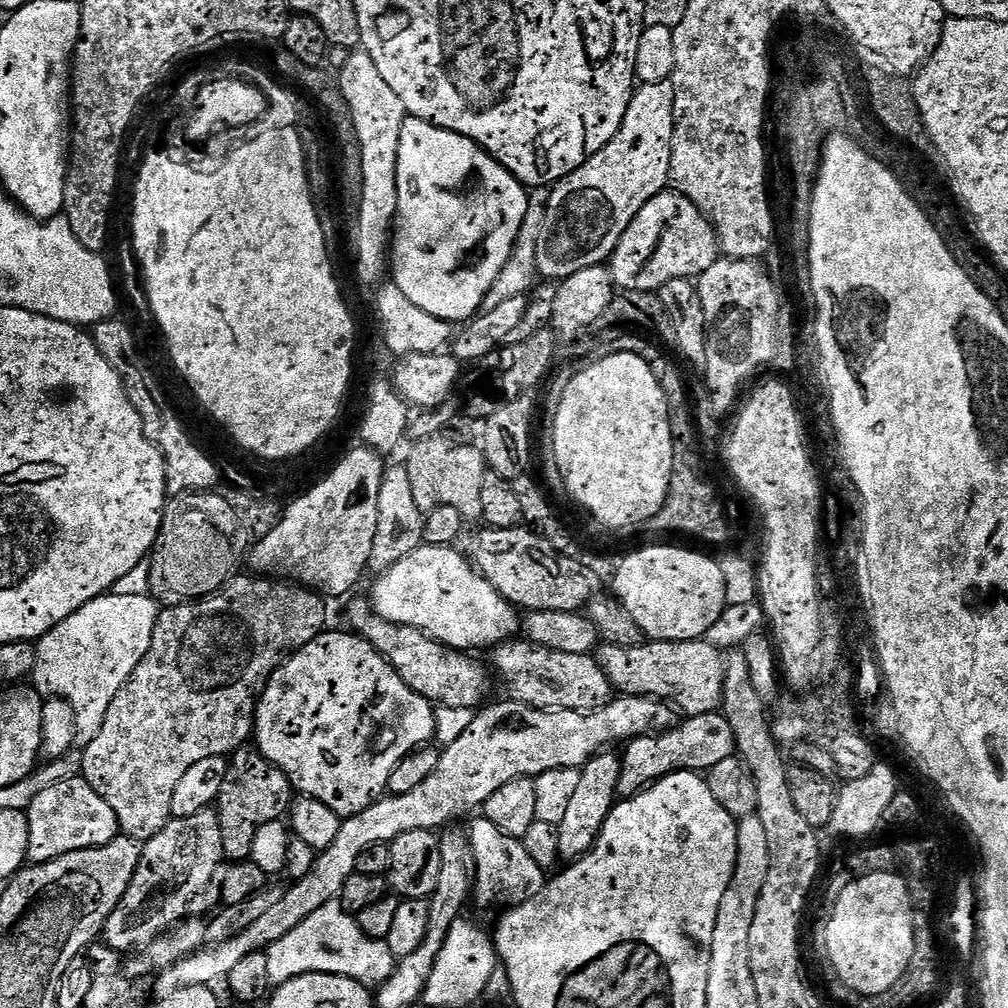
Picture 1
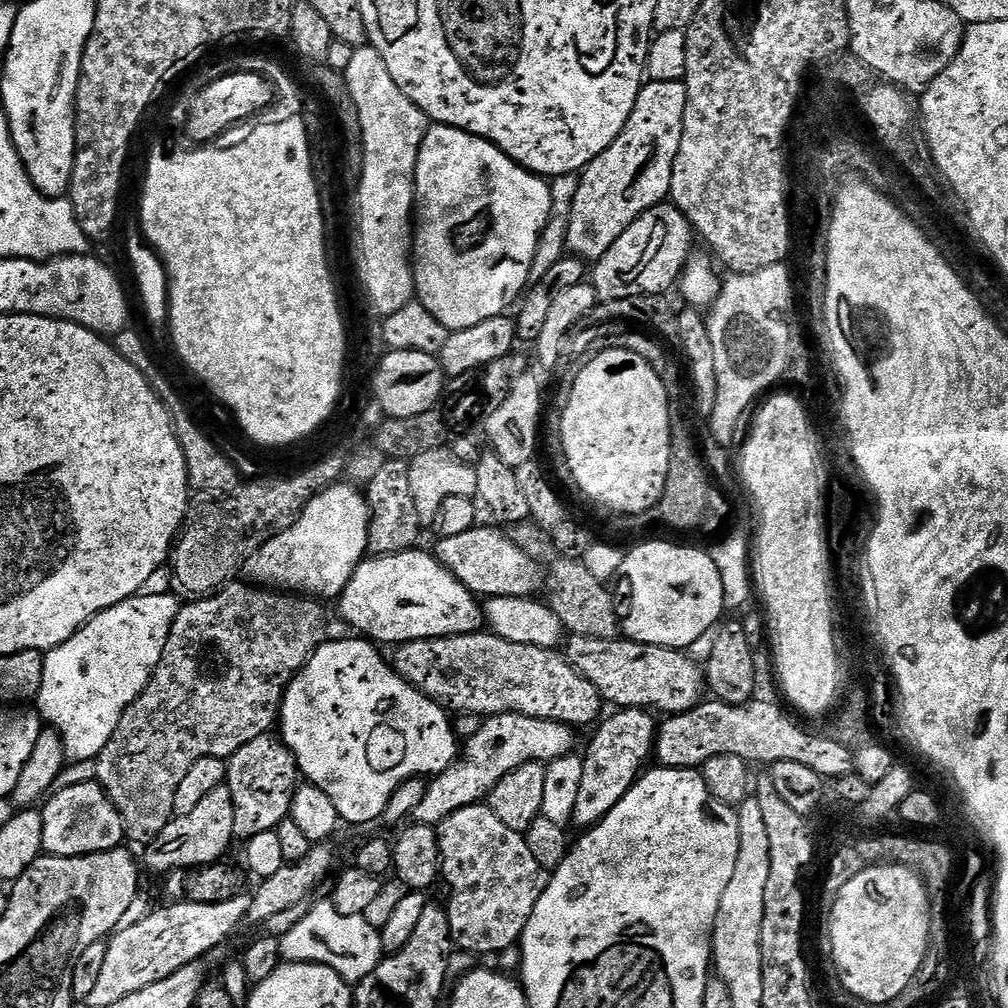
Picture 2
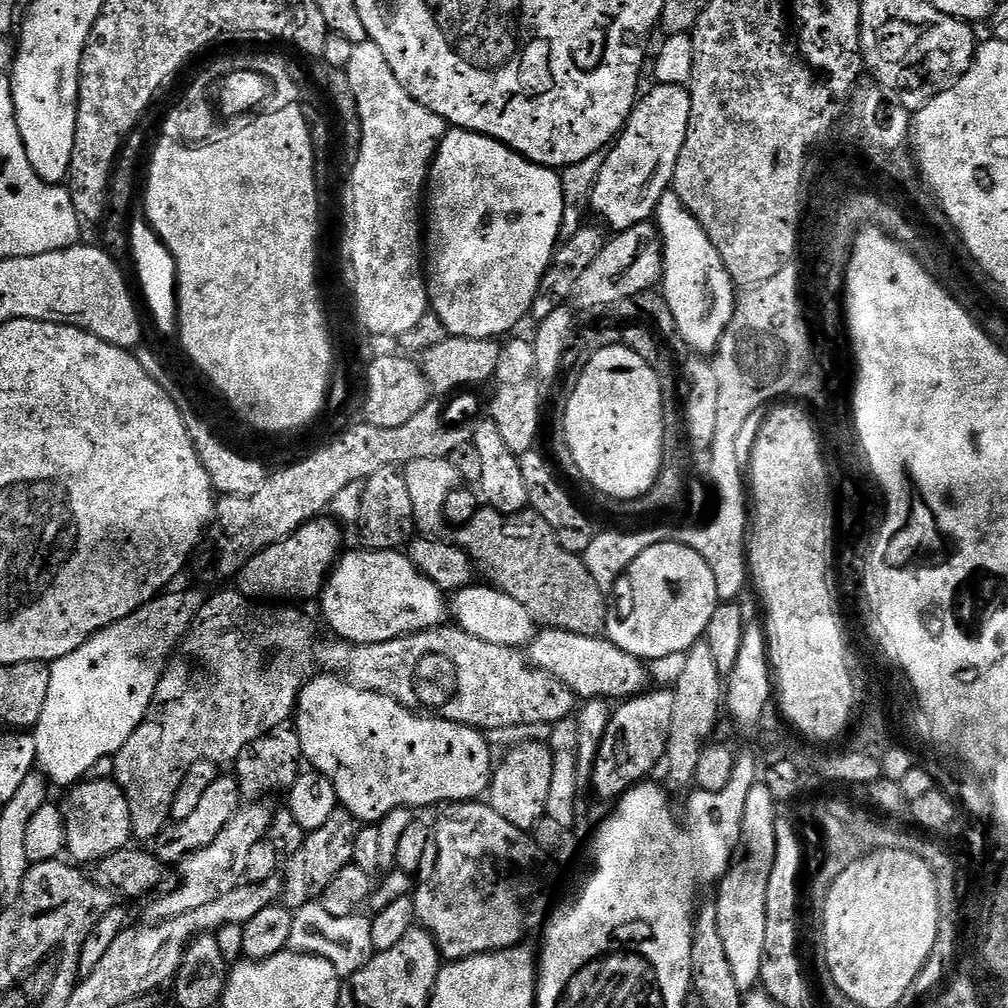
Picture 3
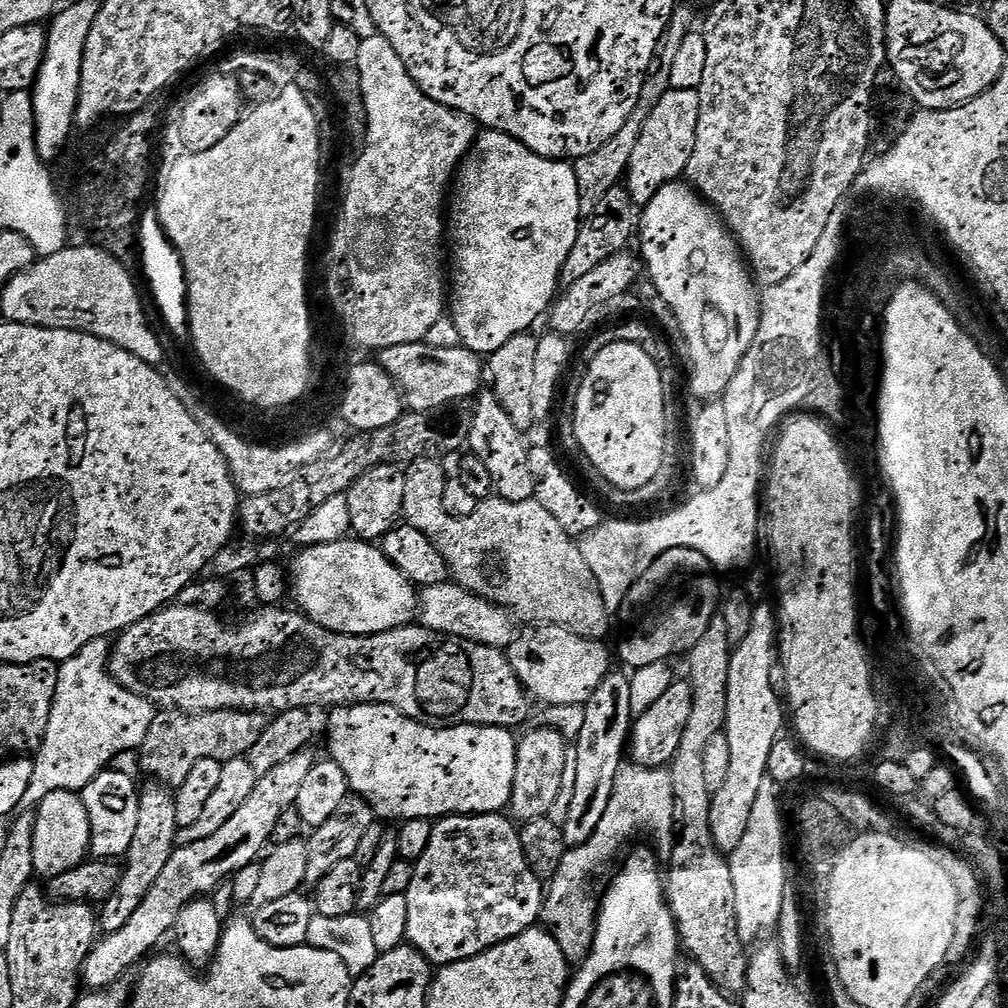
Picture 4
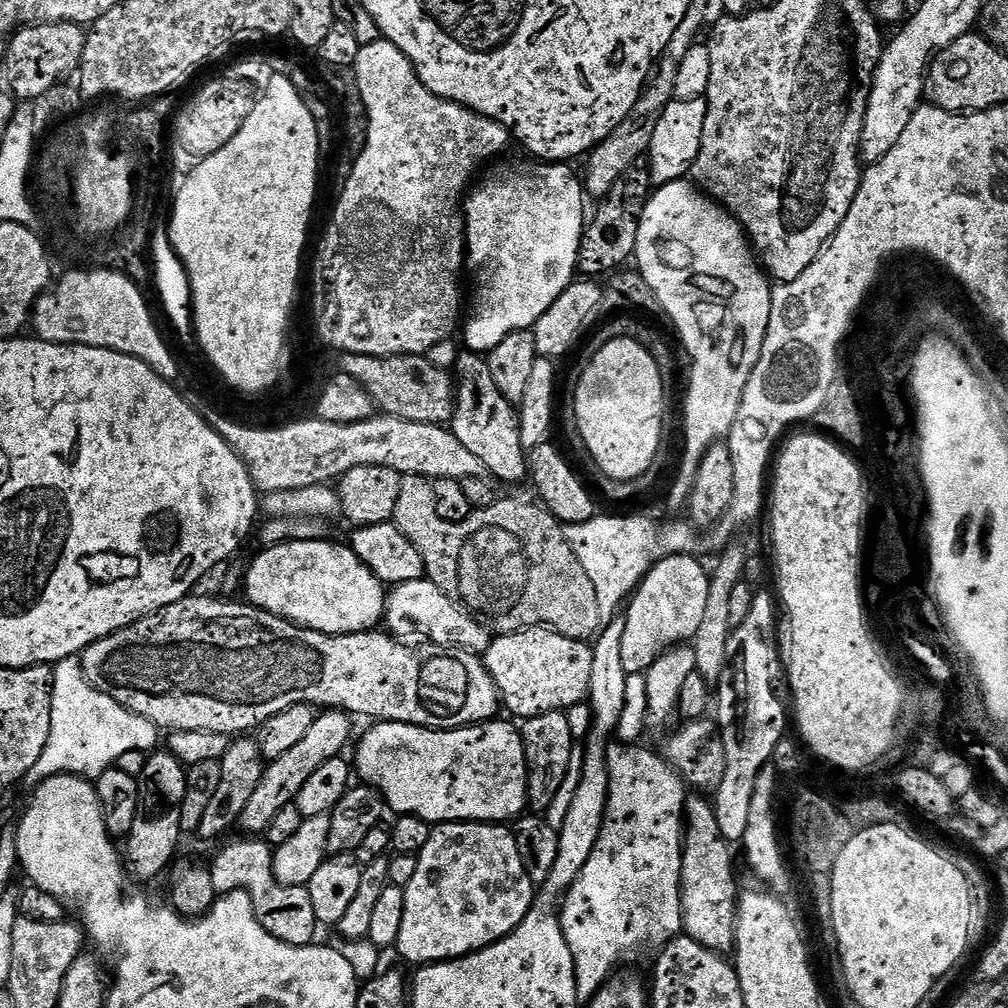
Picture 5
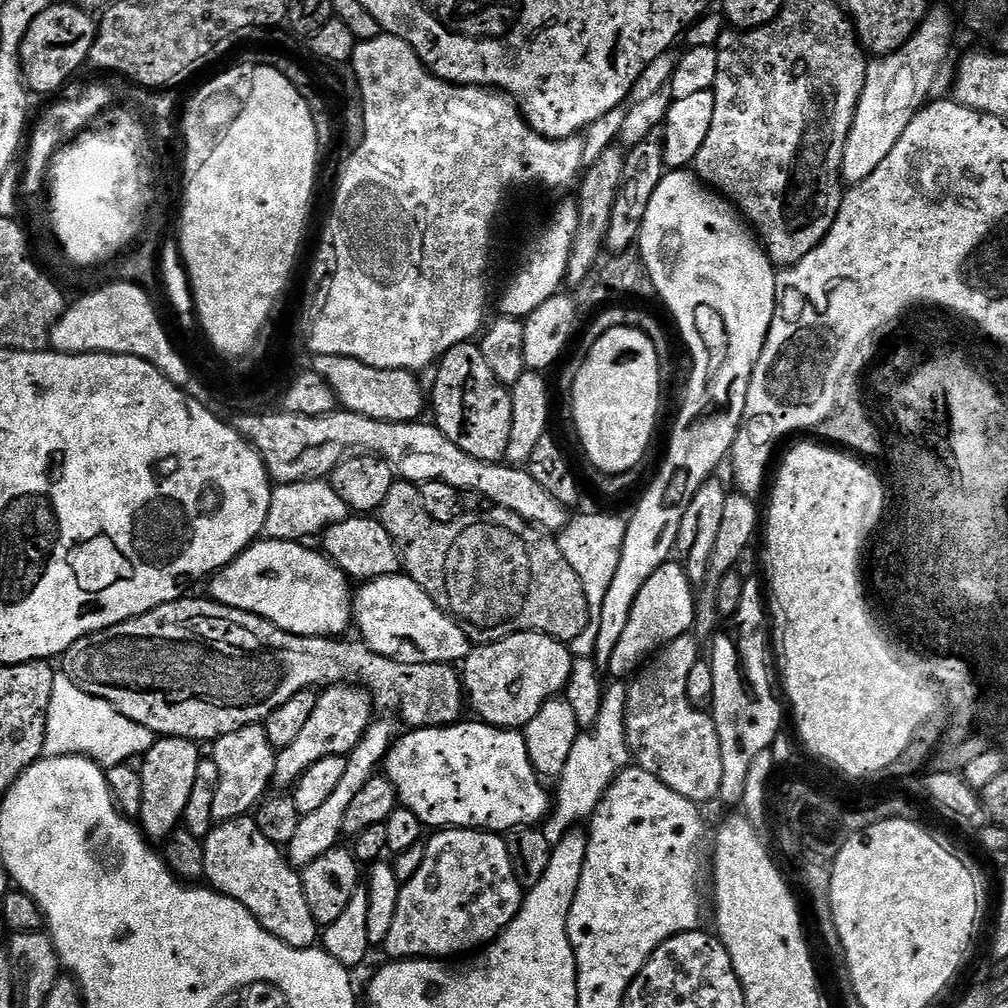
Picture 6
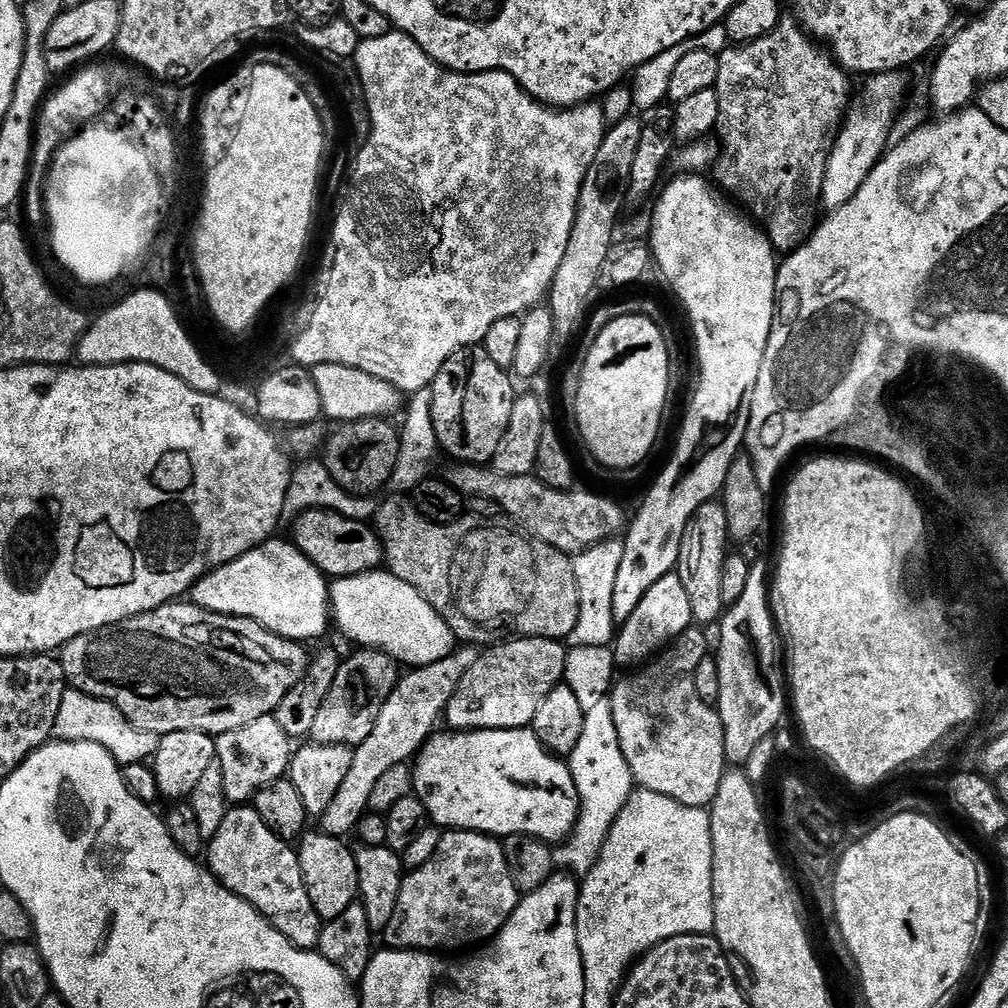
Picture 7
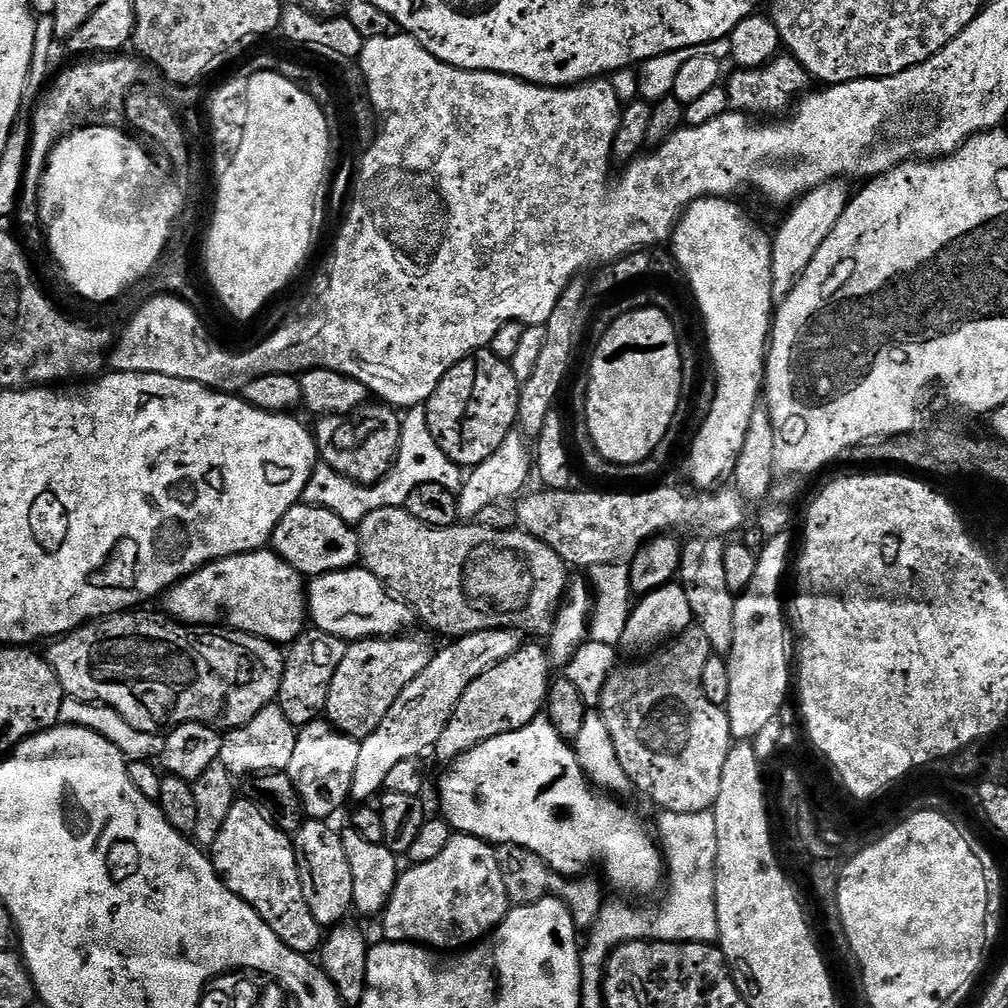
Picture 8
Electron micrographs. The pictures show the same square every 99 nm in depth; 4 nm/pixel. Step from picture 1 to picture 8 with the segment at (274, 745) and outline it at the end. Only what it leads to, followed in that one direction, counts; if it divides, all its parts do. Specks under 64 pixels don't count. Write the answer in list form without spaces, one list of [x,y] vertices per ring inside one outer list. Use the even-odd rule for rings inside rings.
[[[547,715],[535,716],[526,726],[522,726],[513,732],[498,734],[489,740],[483,740],[478,746],[474,746],[469,752],[464,752],[457,756],[455,760],[447,765],[448,773],[440,780],[440,808],[444,811],[444,816],[448,819],[448,824],[457,833],[465,836],[477,836],[479,840],[486,840],[495,846],[498,844],[517,844],[523,848],[529,848],[542,862],[546,862],[553,873],[567,876],[569,878],[579,877],[587,873],[591,864],[601,864],[604,872],[608,875],[608,880],[625,897],[644,898],[644,836],[649,831],[646,824],[643,824],[634,813],[628,808],[623,808],[619,799],[608,794],[598,795],[597,789],[592,787],[591,782],[585,778],[582,766],[576,757],[576,749],[567,740],[563,740],[554,730],[554,726],[548,721]]]

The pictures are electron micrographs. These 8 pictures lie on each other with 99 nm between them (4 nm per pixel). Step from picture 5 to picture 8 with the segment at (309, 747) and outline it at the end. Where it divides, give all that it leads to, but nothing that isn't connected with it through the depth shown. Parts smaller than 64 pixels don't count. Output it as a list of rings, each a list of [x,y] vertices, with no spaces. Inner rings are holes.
[[[408,635],[369,638],[348,644],[346,658],[342,658],[342,666],[338,666],[334,682],[330,682],[326,709],[327,719],[339,732],[359,741],[374,734],[374,730],[382,726],[382,718],[386,718],[390,706],[394,706],[398,694],[402,694],[402,690],[406,690],[406,686],[430,666],[434,655],[431,642]]]

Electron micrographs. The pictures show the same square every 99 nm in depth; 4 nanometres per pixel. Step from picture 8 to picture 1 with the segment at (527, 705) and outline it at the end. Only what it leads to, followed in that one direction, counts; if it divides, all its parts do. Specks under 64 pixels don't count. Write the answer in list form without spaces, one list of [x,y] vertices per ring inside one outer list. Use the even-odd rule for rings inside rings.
[[[706,638],[698,640],[653,640],[633,648],[601,643],[594,655],[602,666],[606,678],[610,678],[612,687],[617,693],[625,696],[652,696],[655,700],[662,700],[675,706],[681,713],[684,711],[685,717],[721,711],[724,703],[722,698],[724,656],[721,649],[715,648]]]

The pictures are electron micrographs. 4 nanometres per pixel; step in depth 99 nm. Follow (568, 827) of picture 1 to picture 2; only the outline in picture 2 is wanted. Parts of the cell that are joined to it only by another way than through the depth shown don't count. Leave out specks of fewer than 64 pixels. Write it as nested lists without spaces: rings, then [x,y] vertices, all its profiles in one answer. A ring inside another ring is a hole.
[[[621,709],[615,711],[614,714],[608,720],[606,718],[595,729],[597,732],[593,736],[586,754],[584,753],[581,789],[578,790],[577,805],[574,806],[574,814],[572,815],[572,824],[575,827],[580,827],[580,830],[595,827],[608,816],[610,810],[622,800],[639,779],[643,769],[643,760],[647,756],[649,759],[654,752],[658,724],[657,721],[652,721],[653,713],[651,711],[645,709]]]

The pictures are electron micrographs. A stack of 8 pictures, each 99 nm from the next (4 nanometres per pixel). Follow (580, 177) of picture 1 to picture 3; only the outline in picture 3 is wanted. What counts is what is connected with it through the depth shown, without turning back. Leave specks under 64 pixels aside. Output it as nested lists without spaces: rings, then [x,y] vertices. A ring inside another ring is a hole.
[[[656,84],[646,92],[637,99],[623,132],[607,149],[605,164],[593,188],[591,211],[596,211],[605,220],[603,223],[616,232],[645,223],[644,208],[655,213],[664,193],[672,188],[674,170],[690,126],[692,93],[687,87]]]

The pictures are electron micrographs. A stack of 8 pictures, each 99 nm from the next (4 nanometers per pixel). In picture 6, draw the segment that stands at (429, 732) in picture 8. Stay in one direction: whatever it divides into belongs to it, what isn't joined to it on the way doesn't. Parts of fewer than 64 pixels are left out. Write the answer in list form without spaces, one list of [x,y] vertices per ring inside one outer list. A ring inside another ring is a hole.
[[[392,718],[373,719],[372,723],[368,725],[366,734],[358,742],[358,746],[354,746],[354,750],[348,753],[346,774],[342,774],[342,779],[338,782],[338,787],[330,794],[330,799],[320,809],[301,816],[298,822],[298,831],[286,845],[286,855],[297,869],[303,870],[307,864],[314,862],[314,858],[322,858],[322,854],[337,847],[339,840],[336,839],[341,839],[346,822],[346,810],[350,810],[350,804],[357,797],[358,790],[362,790],[362,786],[366,786],[366,782],[371,776],[377,775],[388,749],[398,739],[395,723],[397,724],[397,721]]]

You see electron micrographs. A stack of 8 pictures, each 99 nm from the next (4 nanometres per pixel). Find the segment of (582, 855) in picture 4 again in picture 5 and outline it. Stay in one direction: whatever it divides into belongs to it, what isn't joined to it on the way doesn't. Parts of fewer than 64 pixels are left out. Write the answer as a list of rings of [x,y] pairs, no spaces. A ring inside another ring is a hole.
[[[616,742],[608,750],[608,800],[598,842],[564,894],[560,930],[576,971],[576,999],[587,1002],[608,983],[616,964],[636,956],[647,944],[676,939],[684,927],[680,905],[680,875],[686,784],[667,759],[632,742]]]

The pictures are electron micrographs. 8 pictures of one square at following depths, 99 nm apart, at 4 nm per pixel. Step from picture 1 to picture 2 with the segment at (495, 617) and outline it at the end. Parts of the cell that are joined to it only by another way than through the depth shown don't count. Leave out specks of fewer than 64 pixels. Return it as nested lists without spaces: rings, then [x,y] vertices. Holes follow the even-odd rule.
[[[409,550],[407,552],[399,552],[393,556],[372,556],[360,561],[360,565],[356,567],[355,574],[350,578],[350,582],[346,586],[346,590],[338,597],[338,605],[340,604],[340,616],[352,628],[357,628],[361,637],[367,638],[373,642],[379,642],[381,645],[392,644],[391,646],[399,646],[401,644],[409,644],[411,640],[429,640],[430,638],[442,638],[443,636],[467,636],[470,632],[481,631],[482,628],[482,604],[477,597],[473,596],[466,586],[462,586],[462,582],[458,582],[458,578],[454,578],[454,574],[450,574],[450,570],[446,570],[436,559],[431,551],[420,552],[421,550]]]

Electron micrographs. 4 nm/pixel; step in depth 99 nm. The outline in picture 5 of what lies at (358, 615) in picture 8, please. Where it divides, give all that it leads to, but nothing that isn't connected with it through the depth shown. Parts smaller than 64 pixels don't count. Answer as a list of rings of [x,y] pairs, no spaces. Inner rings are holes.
[[[427,578],[423,580],[415,580],[414,582],[406,582],[405,584],[395,585],[395,587],[393,587],[391,591],[387,593],[387,596],[386,596],[384,620],[386,621],[387,631],[391,633],[393,637],[412,638],[408,636],[421,636],[419,639],[429,644],[443,644],[449,648],[464,648],[468,652],[474,652],[477,654],[483,654],[483,652],[485,652],[485,650],[487,650],[489,646],[492,645],[492,642],[494,639],[493,633],[489,631],[489,629],[485,627],[485,625],[481,623],[481,621],[477,619],[477,617],[473,615],[473,613],[469,611],[467,607],[461,606],[459,603],[457,603],[455,599],[453,599],[453,597],[446,595],[445,592],[443,592],[442,589],[440,589],[440,587],[438,587],[438,585],[433,582],[433,580],[429,580]]]

